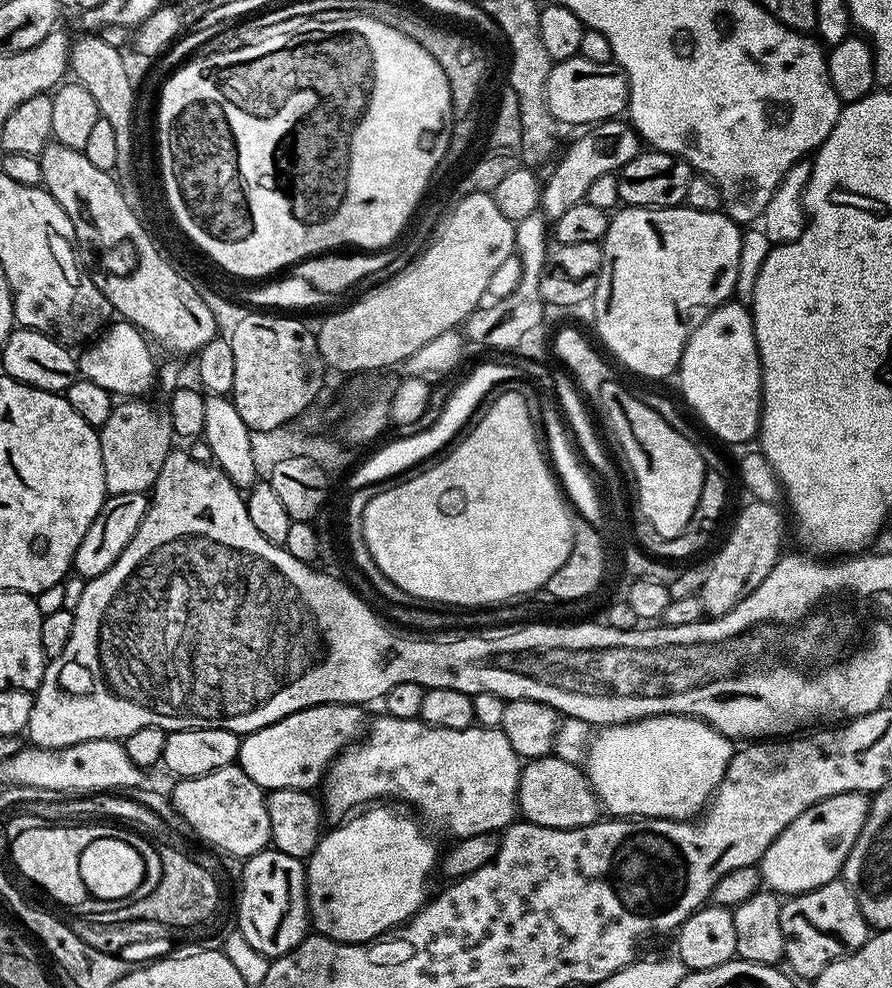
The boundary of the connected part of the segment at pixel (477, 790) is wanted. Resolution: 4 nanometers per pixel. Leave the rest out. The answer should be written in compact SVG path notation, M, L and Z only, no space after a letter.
M380 714L371 724L372 721L367 725L363 738L349 744L333 760L332 767L322 781L322 804L327 815L329 812L332 816L340 816L336 818L344 818L369 802L384 802L389 799L387 796L393 796L396 800L405 800L420 808L418 816L421 821L429 820L434 827L453 832L456 838L500 832L517 819L516 795L522 757L514 750L514 746L510 746L510 738L506 738L499 728L473 726L466 730L442 730L419 718L407 720L387 714Z

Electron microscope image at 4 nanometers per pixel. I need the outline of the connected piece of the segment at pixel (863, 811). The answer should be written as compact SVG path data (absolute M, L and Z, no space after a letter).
M843 792L802 810L802 814L770 842L761 858L758 871L764 879L763 887L781 897L791 898L837 879L866 822L869 803L869 797L863 792Z

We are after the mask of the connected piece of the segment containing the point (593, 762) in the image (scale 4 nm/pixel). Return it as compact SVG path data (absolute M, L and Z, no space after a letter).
M647 716L644 721L601 727L588 748L586 775L609 817L690 820L699 817L712 799L712 793L726 774L733 751L733 741L692 716Z

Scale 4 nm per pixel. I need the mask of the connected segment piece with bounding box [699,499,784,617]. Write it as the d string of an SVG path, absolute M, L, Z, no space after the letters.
M753 499L750 504L736 516L736 525L728 532L724 545L716 552L716 557L711 557L710 574L706 584L702 586L699 597L705 613L709 617L725 616L738 606L774 570L780 561L784 544L784 516L779 512L775 503L768 503Z

